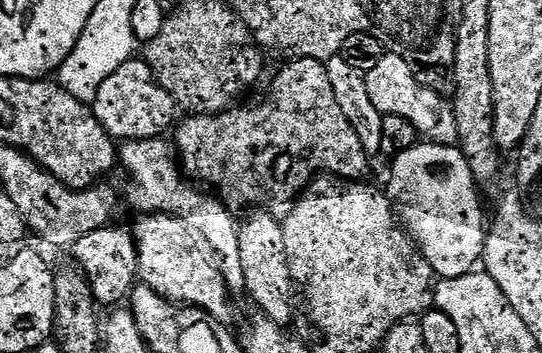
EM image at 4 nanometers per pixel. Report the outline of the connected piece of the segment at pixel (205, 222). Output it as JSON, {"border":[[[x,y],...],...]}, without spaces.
{"border":[[[163,137],[138,138],[125,141],[119,147],[119,165],[125,166],[129,176],[132,177],[132,187],[128,190],[129,196],[141,206],[141,211],[170,214],[191,227],[195,233],[197,230],[208,241],[209,247],[207,246],[207,249],[217,260],[218,270],[228,290],[234,294],[236,292],[243,293],[245,291],[245,276],[238,249],[237,219],[234,220],[228,215],[227,208],[229,209],[229,207],[223,201],[220,203],[215,202],[212,198],[203,198],[195,190],[197,187],[191,181],[186,180],[185,175],[174,161],[174,154],[169,143],[167,146],[164,141]]]}

